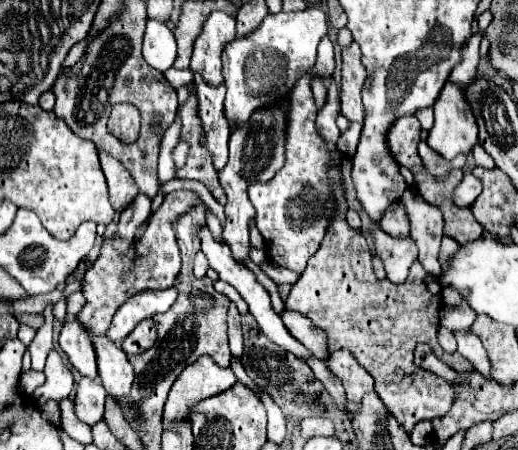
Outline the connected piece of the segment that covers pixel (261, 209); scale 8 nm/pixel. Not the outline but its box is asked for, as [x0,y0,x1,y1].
[249,74,335,274]

